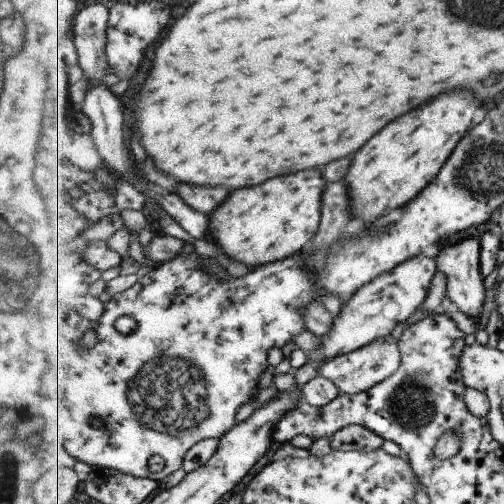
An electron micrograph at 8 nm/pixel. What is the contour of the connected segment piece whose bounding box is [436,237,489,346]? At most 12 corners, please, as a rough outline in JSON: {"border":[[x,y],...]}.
{"border":[[482,240],[449,244],[436,256],[447,276],[452,307],[477,318],[477,342],[481,326],[487,287]]}

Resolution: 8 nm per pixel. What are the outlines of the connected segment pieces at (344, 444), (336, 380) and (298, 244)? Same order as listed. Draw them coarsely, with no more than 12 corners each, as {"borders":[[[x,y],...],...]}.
{"borders":[[[363,425],[329,438],[331,450],[373,452],[385,439]],[[383,336],[327,360],[319,375],[359,394],[401,368],[399,341]],[[305,170],[233,192],[209,242],[249,269],[302,253],[327,182]]]}

